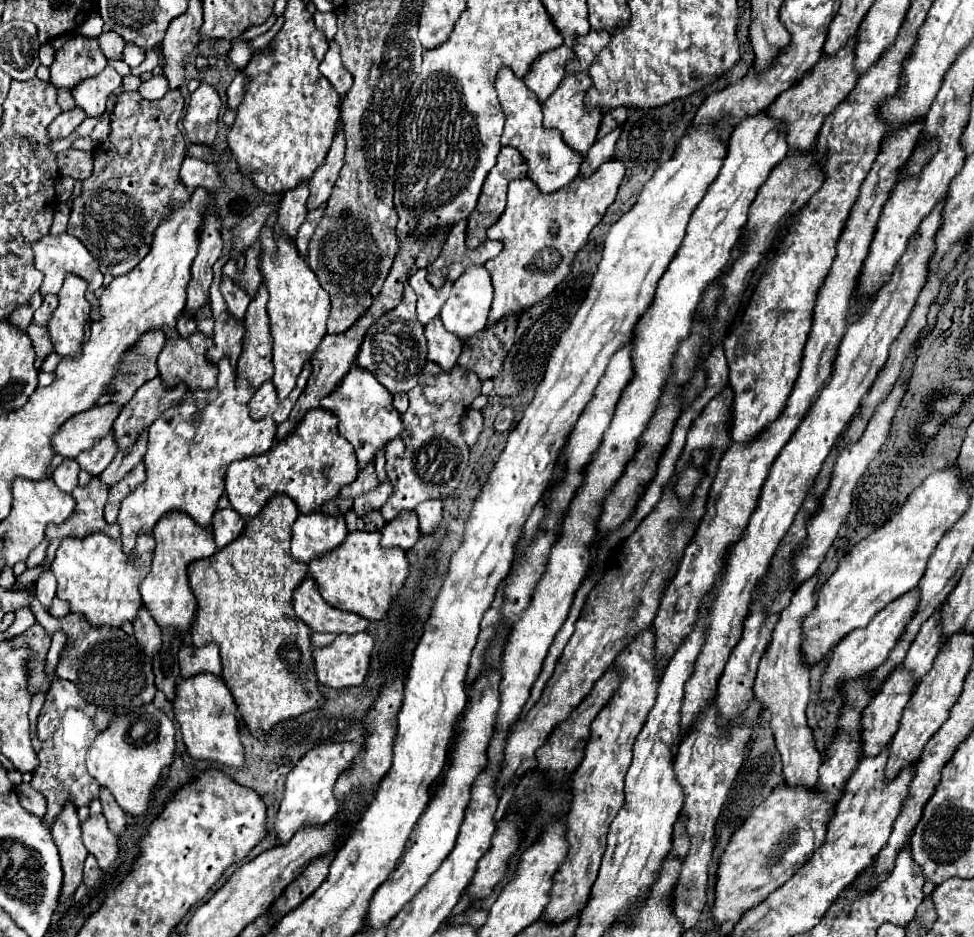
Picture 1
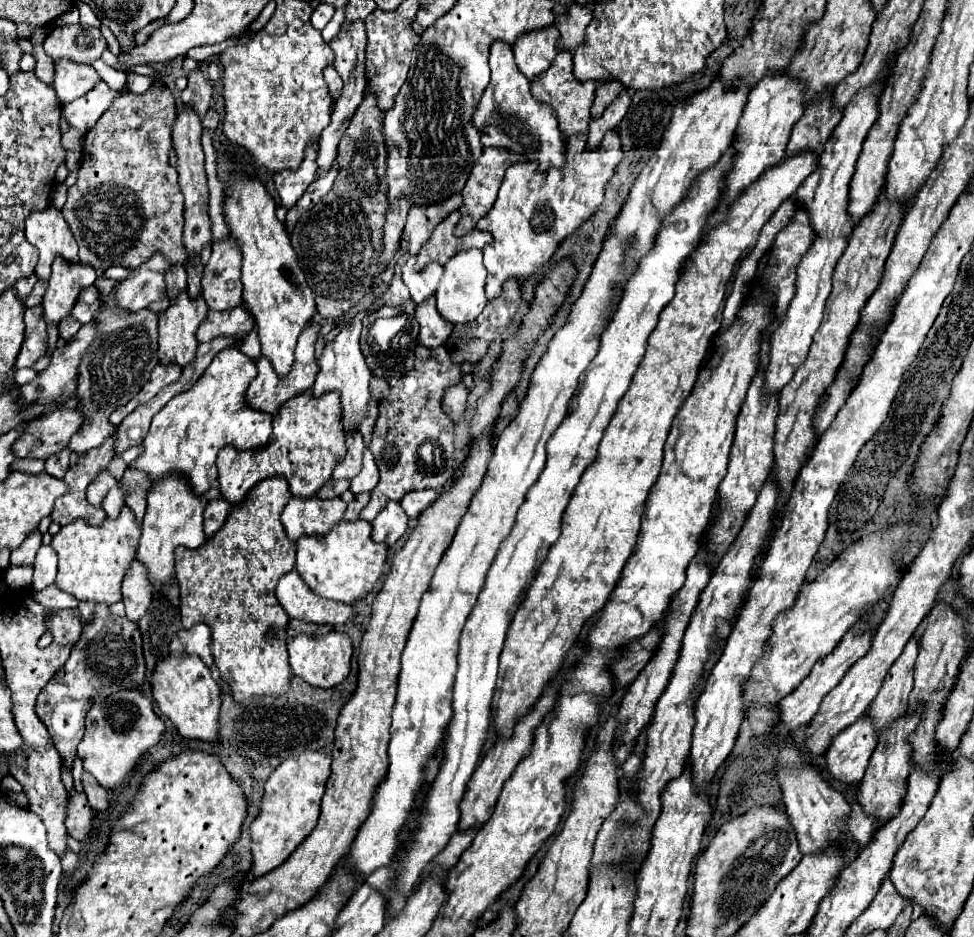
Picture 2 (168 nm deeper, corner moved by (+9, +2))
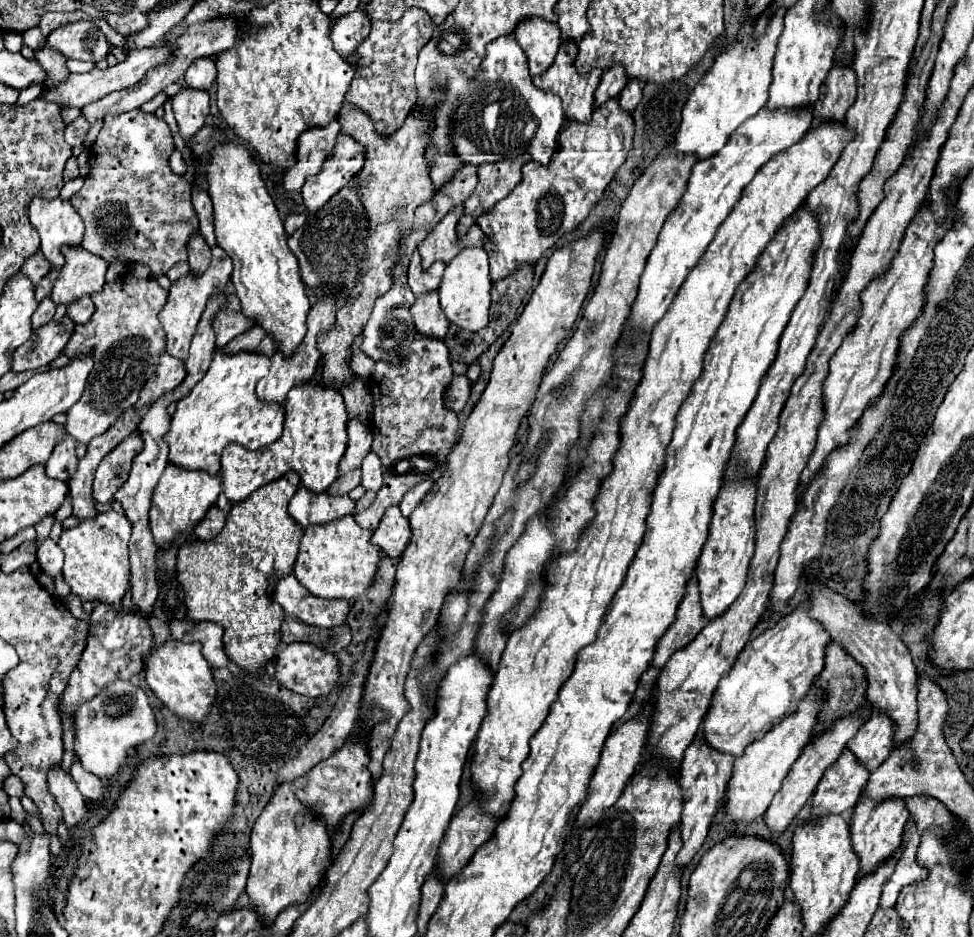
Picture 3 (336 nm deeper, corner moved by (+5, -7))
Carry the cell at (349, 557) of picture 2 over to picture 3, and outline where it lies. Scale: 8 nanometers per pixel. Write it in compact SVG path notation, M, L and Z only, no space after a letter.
M343 516L327 524L307 526L293 566L295 578L321 598L355 598L367 592L379 564L379 548L371 544L371 532L357 526L353 516Z

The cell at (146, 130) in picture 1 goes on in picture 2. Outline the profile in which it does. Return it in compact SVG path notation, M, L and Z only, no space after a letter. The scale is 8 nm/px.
M153 83L143 95L135 95L131 91L121 93L111 107L101 115L101 119L97 121L97 125L85 135L83 139L83 161L81 161L81 169L79 169L79 179L77 183L67 191L67 203L63 207L63 217L69 225L69 229L73 231L77 243L79 243L79 259L85 265L91 265L95 271L105 271L111 265L121 265L121 267L139 267L141 263L145 263L155 251L165 253L165 257L177 265L185 261L185 253L183 253L183 241L181 241L181 233L183 233L183 195L179 191L179 183L177 183L177 171L169 165L169 151L173 147L173 139L171 139L171 131L173 131L173 123L175 123L175 113L177 113L177 101L173 97L173 93L159 85Z

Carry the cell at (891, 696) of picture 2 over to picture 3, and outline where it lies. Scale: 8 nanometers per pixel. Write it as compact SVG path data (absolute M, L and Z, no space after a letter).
M873 712L859 732L847 742L847 748L851 748L859 764L873 772L893 750L893 732L895 724L887 718L887 714L881 716Z

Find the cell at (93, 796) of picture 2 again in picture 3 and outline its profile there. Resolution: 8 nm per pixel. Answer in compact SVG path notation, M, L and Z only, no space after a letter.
M79 758L73 760L73 764L71 764L71 772L69 772L69 774L71 774L71 778L75 780L79 792L81 792L87 800L99 802L99 800L103 798L103 784L101 784L101 780L99 780L95 774L87 772L87 770L81 766Z

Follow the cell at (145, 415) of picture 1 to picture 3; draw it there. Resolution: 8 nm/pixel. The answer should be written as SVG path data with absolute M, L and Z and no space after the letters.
M163 350L159 354L157 372L141 388L141 396L139 396L139 402L135 404L135 408L143 408L145 404L153 404L159 396L177 388L183 380L185 380L185 364L179 358L173 358L169 352Z

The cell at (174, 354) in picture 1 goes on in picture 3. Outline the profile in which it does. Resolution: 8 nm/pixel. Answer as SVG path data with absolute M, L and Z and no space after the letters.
M215 246L215 248L211 248L211 264L201 276L195 276L193 272L189 272L171 284L167 304L159 312L159 322L167 332L167 352L171 352L175 358L187 360L187 350L189 350L191 338L197 330L197 324L201 320L201 314L203 314L209 298L227 288L227 284L231 280L231 270L233 270L231 258L225 254L223 248Z

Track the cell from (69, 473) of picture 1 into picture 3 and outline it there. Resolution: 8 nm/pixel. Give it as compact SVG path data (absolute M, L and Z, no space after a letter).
M65 434L57 446L53 448L51 458L47 460L47 476L55 478L55 480L67 480L73 476L77 466L77 456L75 456L75 438L71 438L71 434Z

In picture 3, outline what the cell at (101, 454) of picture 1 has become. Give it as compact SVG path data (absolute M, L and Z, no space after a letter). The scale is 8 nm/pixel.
M121 274L117 280L105 284L101 292L91 296L95 302L95 312L93 312L91 320L85 324L77 324L73 330L73 336L69 338L67 346L63 348L63 354L67 358L77 358L91 350L93 350L93 358L95 358L95 366L89 374L87 388L85 388L81 400L75 406L71 406L71 410L67 412L65 430L77 442L89 444L91 438L103 434L109 426L115 424L115 420L119 418L119 414L123 414L123 410L127 410L129 406L133 406L139 400L139 390L143 388L143 382L147 382L147 378L151 378L151 374L155 374L155 362L159 362L157 360L159 350L165 348L165 330L161 328L161 324L157 320L157 312L165 306L167 296L169 296L169 290L163 290L155 282L155 278L139 280L131 274Z

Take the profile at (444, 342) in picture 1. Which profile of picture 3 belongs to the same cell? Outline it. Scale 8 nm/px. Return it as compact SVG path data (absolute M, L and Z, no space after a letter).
M427 292L417 296L409 310L415 328L421 334L427 334L431 338L443 338L443 334L447 334L449 322L439 306L439 292Z

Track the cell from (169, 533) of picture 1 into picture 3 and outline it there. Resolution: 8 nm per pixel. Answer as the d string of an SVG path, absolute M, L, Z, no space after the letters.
M169 462L151 496L149 518L151 518L151 532L157 546L167 546L177 538L185 538L193 534L193 526L207 514L211 504L217 502L219 494L221 494L219 476L211 476L201 470L183 470Z

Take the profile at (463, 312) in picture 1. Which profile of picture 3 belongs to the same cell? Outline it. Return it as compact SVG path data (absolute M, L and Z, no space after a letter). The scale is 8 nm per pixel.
M465 248L445 268L439 286L441 308L451 324L471 332L481 330L483 326L487 326L489 318L489 306L491 306L489 290L491 290L491 278L489 278L487 252L483 248Z

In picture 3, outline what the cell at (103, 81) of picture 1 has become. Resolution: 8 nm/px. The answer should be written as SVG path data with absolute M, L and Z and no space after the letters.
M47 42L35 50L35 60L41 64L41 66L47 66L47 70L51 70L51 74L55 74L55 78L51 78L51 82L47 82L47 86L53 86L55 82L63 82L63 78L69 74L67 66L65 66L65 56L51 48Z

